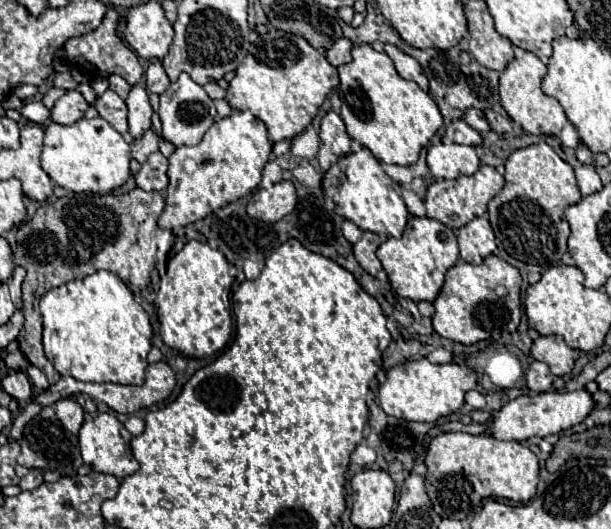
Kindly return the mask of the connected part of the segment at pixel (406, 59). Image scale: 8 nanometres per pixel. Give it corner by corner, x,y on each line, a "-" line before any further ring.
385,44
385,52
387,52
387,56
393,60
399,76
403,76
405,80
417,82
425,92
429,90
429,80
427,80
427,76
425,76
425,72
423,72
421,64
419,64
415,58
411,58
409,54
401,52
397,46
391,46
391,44

